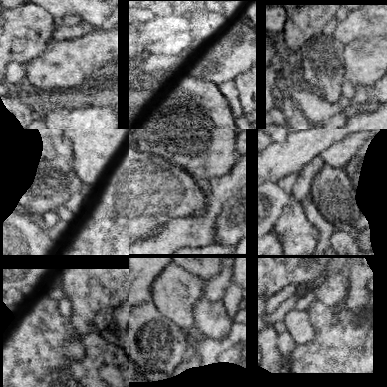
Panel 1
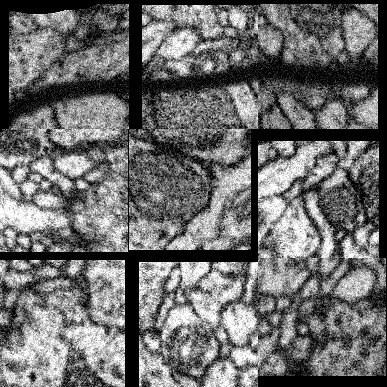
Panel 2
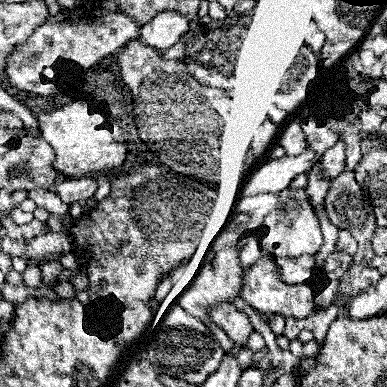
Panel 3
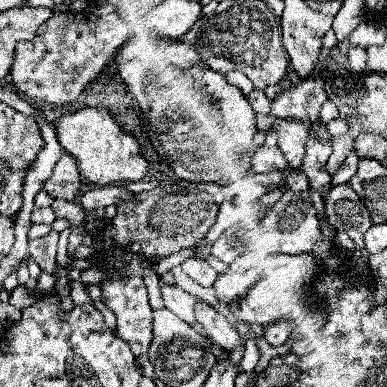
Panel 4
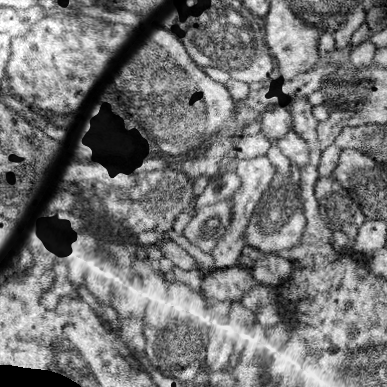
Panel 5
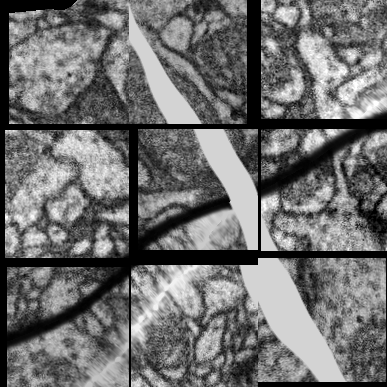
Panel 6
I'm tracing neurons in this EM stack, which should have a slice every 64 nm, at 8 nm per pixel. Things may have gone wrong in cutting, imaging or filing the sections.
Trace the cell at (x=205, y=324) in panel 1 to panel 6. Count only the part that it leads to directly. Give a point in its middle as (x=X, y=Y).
(x=189, y=301)

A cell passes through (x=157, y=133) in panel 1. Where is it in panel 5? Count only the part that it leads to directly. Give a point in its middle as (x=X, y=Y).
(x=169, y=94)

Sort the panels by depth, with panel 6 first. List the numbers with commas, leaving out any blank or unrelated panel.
6, 5, 4, 3, 2, 1

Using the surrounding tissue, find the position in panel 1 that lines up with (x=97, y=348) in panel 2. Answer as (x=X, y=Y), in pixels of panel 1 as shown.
(x=84, y=357)

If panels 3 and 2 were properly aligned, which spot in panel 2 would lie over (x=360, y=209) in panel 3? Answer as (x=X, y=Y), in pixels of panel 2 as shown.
(x=352, y=205)

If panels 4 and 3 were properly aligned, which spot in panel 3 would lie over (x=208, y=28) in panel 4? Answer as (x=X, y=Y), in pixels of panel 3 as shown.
(x=200, y=43)

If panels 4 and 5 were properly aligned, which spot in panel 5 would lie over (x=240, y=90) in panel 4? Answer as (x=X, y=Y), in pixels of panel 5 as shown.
(x=222, y=85)

